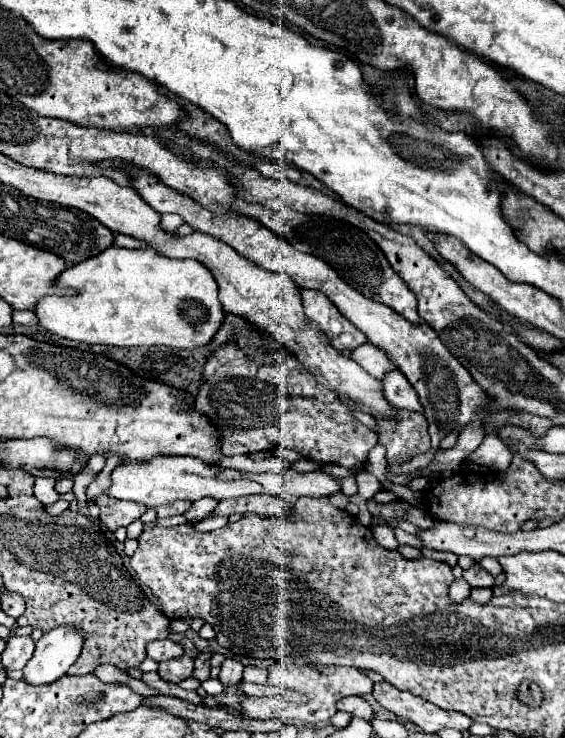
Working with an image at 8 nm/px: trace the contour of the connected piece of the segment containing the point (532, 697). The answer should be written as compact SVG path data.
M521 683L517 693L519 693L519 699L527 705L539 705L539 701L541 701L541 691L533 683Z

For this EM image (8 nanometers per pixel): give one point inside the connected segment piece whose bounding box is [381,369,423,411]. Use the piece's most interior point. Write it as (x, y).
(396, 388)

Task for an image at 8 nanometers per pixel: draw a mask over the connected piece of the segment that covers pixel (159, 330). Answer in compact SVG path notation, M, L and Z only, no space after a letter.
M111 245L111 249L105 249L87 261L67 267L57 277L55 285L77 289L79 293L43 297L33 313L47 331L73 341L121 347L167 345L173 349L195 349L207 345L223 321L223 307L219 305L217 283L211 277L211 271L205 265L199 265L199 261L159 257L155 249L121 249Z

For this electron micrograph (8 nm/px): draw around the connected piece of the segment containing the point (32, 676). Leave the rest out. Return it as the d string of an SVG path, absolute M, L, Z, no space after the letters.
M57 627L45 633L23 669L23 681L29 685L49 685L57 681L79 657L81 645L83 635L73 627Z

